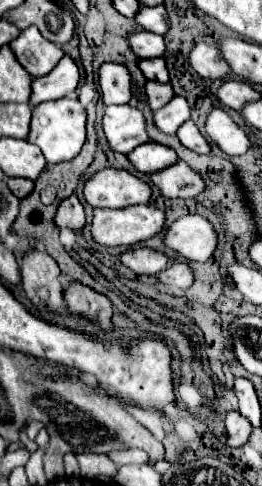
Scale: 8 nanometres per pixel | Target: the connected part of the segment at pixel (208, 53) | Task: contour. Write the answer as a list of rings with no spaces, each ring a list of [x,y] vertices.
[[[204,42],[196,44],[196,46],[190,50],[188,62],[190,62],[192,70],[196,70],[198,76],[202,76],[202,78],[206,78],[206,80],[208,80],[208,78],[212,78],[212,80],[224,78],[224,76],[230,72],[230,68],[228,68],[226,60],[220,56],[220,52],[218,52],[214,46],[204,44]]]

